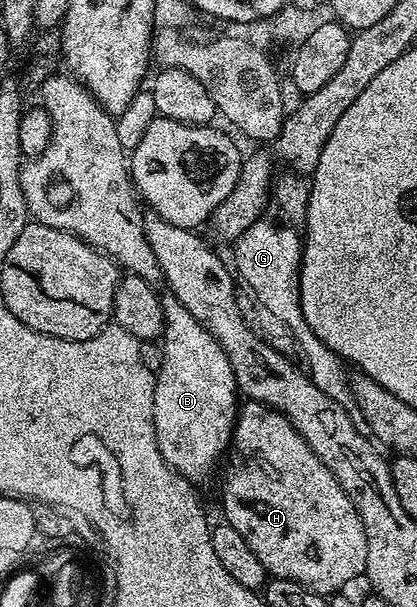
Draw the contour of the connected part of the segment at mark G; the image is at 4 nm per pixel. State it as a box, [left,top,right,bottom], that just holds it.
[233,218,370,436]

